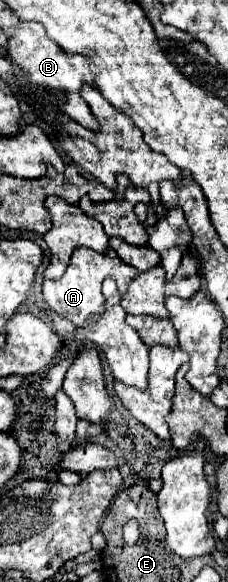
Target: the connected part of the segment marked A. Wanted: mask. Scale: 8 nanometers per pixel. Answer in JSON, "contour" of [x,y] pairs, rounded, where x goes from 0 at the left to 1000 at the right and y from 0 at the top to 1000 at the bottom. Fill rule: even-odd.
{"contour":[[[342,426],[307,443],[307,454],[298,454],[281,474],[263,481],[193,481],[184,502],[193,502],[202,522],[254,543],[298,546],[333,560],[377,560],[395,543],[439,543],[456,536],[456,509],[447,509],[456,478],[500,478],[526,505],[553,505],[553,498],[561,498],[570,485],[596,478],[596,471],[605,471],[605,464],[553,457],[482,426],[456,436],[430,436],[430,433],[377,430],[377,426]]]}

